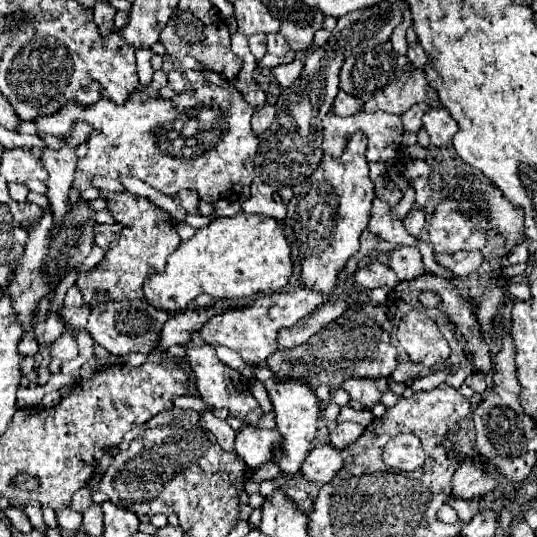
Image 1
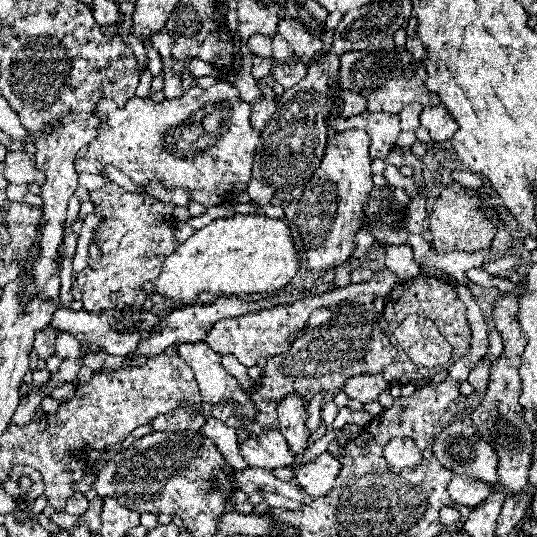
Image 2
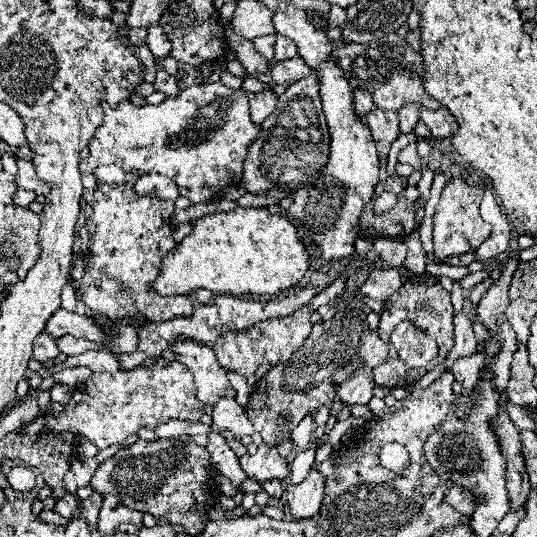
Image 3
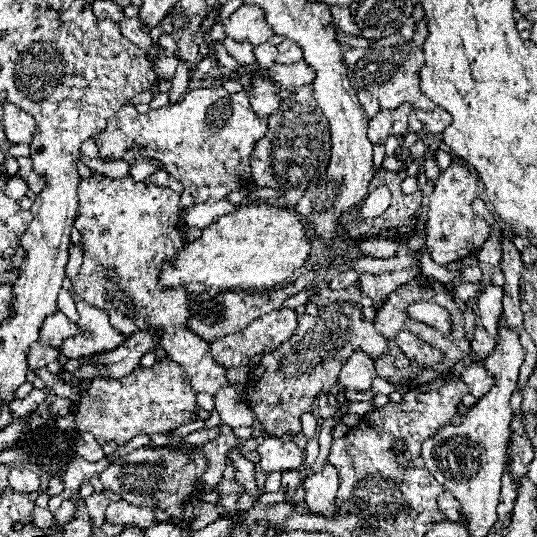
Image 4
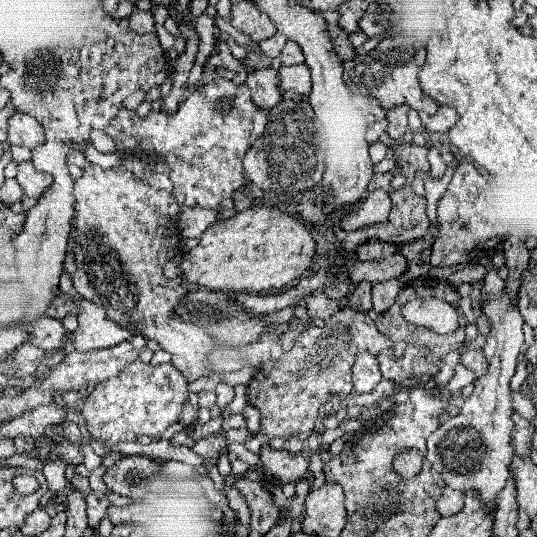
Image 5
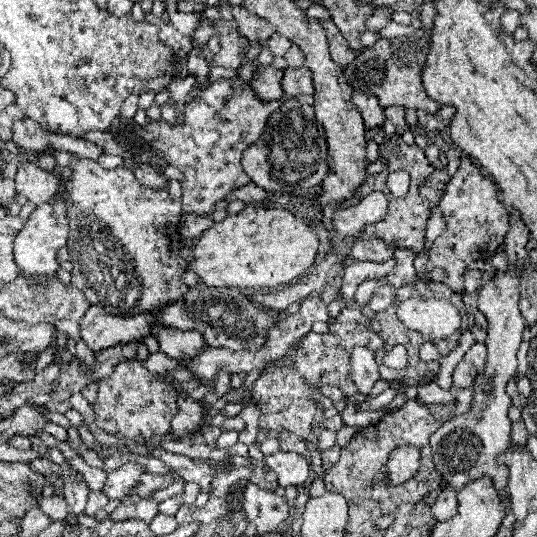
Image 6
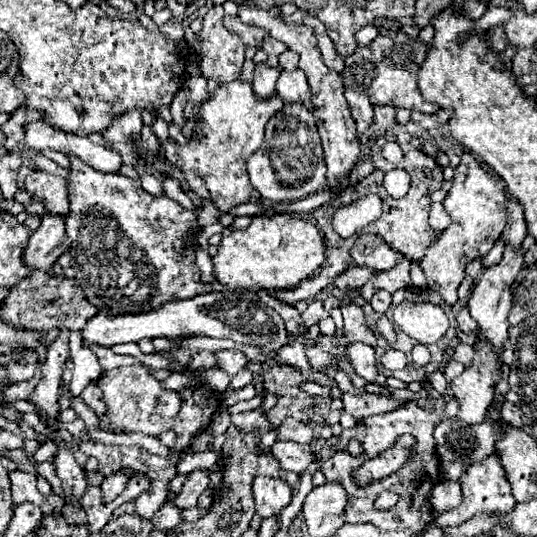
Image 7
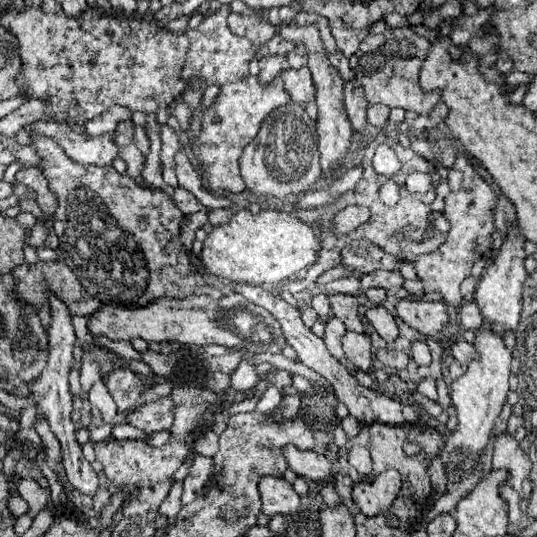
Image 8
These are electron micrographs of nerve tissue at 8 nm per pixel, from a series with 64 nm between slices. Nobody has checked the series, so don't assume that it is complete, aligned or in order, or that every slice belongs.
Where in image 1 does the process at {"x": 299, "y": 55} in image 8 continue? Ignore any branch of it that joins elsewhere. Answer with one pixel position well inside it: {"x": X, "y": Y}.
{"x": 277, "y": 45}

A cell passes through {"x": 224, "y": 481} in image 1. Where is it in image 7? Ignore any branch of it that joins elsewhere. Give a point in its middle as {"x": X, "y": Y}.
{"x": 113, "y": 486}

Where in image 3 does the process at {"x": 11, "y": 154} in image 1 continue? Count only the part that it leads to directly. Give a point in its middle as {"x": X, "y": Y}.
{"x": 28, "y": 178}

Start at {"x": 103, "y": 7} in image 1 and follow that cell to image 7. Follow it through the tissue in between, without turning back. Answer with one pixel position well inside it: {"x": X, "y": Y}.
{"x": 121, "y": 4}

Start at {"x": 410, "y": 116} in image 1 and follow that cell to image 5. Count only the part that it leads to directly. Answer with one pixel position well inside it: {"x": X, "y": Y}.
{"x": 398, "y": 117}

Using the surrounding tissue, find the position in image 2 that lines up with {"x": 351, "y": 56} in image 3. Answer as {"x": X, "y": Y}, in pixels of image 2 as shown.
{"x": 350, "y": 61}

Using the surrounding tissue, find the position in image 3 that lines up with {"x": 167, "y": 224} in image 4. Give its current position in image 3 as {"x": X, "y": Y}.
{"x": 160, "y": 227}

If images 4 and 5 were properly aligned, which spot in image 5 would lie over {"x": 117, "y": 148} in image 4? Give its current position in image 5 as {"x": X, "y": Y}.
{"x": 116, "y": 150}

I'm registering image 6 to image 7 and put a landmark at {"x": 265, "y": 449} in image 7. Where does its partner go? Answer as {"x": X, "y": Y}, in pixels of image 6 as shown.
{"x": 261, "y": 460}

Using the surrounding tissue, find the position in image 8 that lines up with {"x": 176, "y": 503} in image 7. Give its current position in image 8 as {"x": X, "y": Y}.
{"x": 177, "y": 498}

